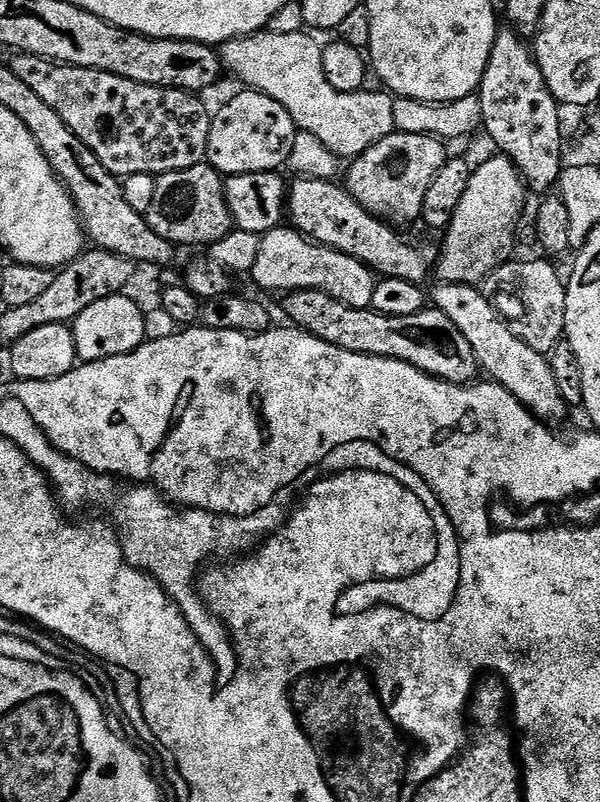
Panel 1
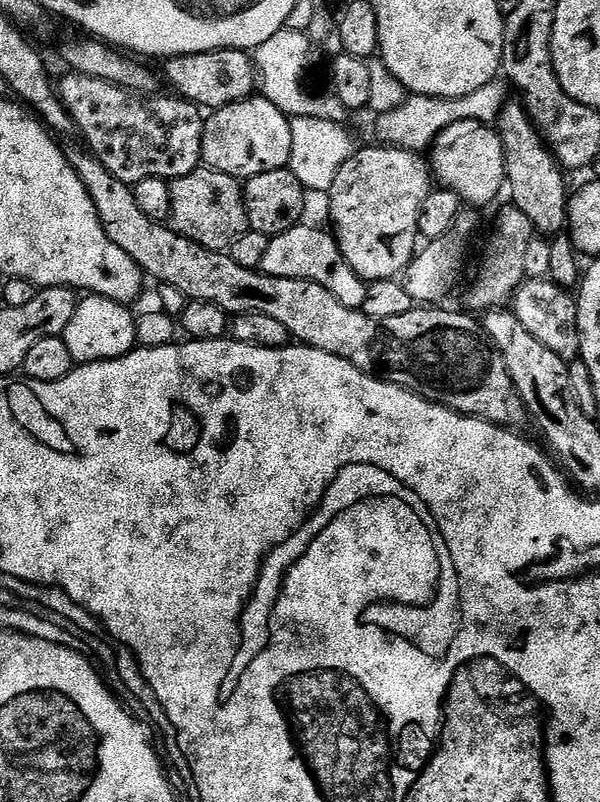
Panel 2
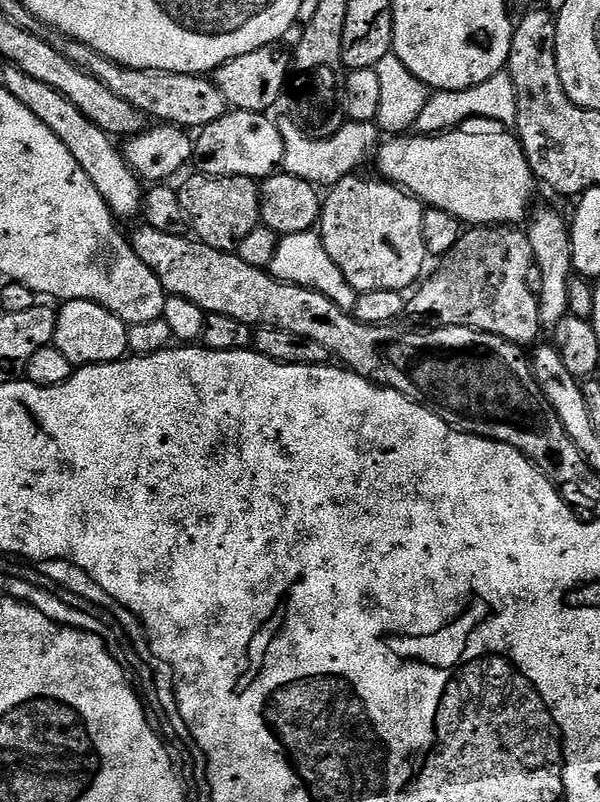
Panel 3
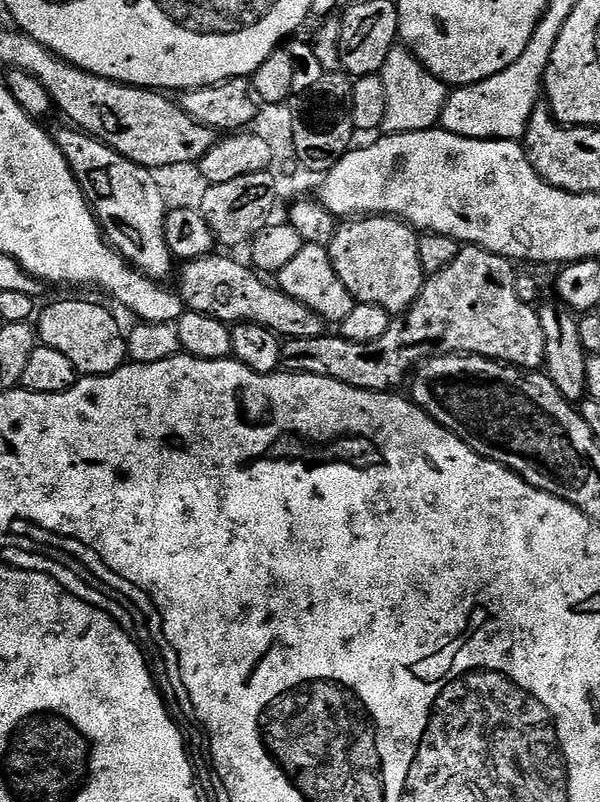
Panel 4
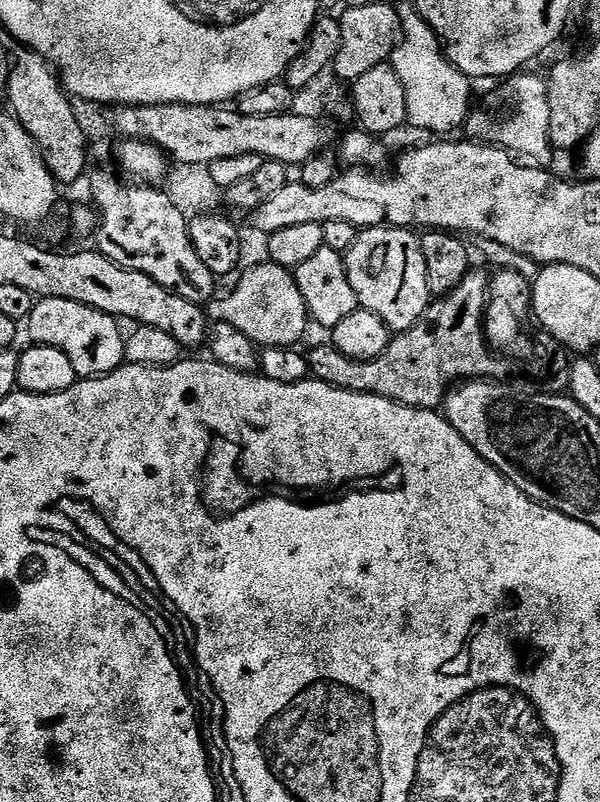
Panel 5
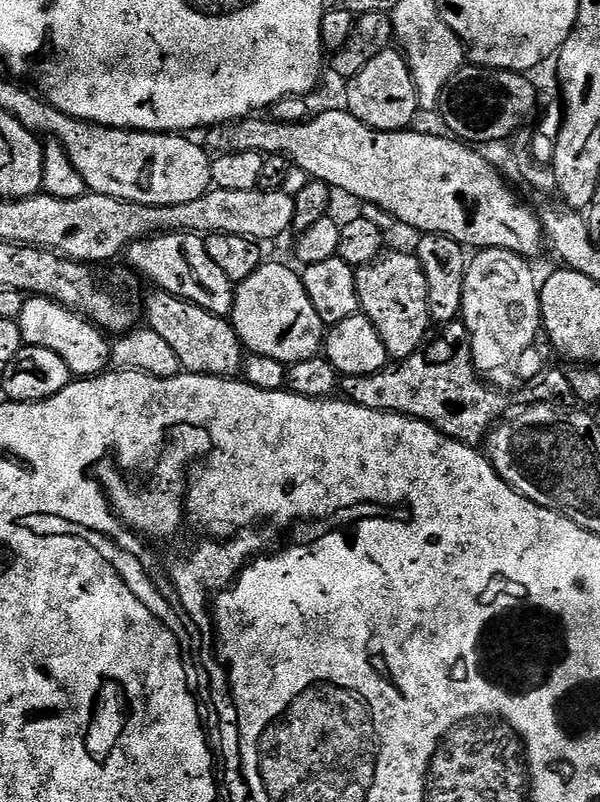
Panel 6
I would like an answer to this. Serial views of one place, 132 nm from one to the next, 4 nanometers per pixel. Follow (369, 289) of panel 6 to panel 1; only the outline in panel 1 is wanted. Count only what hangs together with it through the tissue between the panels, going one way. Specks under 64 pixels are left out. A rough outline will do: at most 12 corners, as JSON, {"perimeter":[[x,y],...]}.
{"perimeter":[[394,131],[347,165],[348,193],[385,222],[419,221],[450,159]]}

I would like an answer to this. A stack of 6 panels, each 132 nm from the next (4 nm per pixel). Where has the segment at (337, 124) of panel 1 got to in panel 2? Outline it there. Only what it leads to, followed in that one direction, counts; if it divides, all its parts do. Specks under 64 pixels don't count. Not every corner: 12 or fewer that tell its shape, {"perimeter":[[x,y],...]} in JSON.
{"perimeter":[[285,27],[254,50],[265,100],[293,118],[344,124],[334,94],[304,89],[308,32]]}

